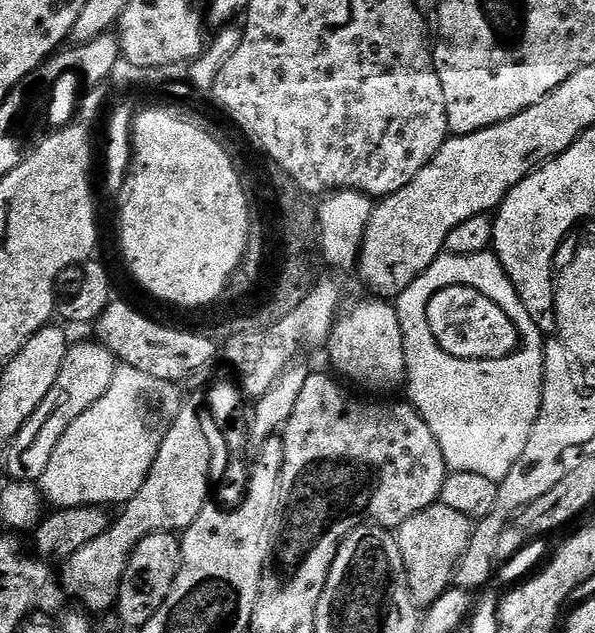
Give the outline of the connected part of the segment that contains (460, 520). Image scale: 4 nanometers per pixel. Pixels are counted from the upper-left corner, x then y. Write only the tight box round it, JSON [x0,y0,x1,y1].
[396,502,472,610]

